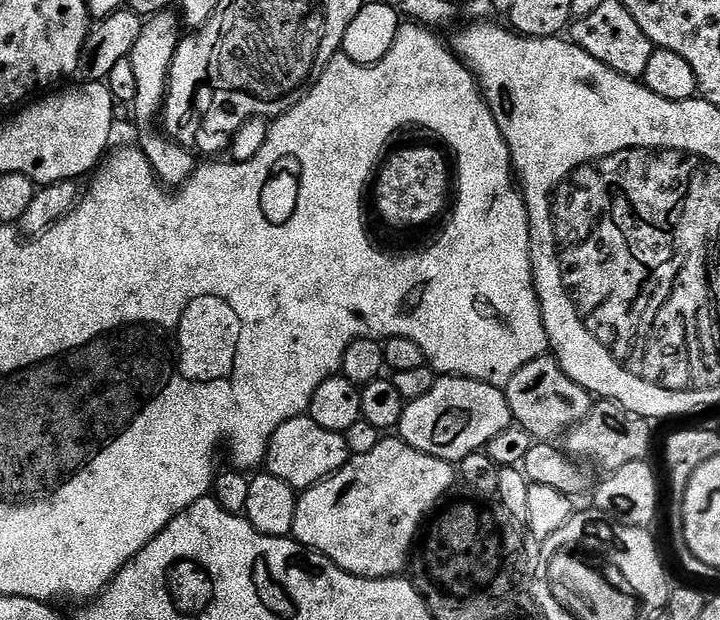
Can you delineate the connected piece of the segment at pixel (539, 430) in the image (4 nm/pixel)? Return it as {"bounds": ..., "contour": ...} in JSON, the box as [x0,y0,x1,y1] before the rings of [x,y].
{"bounds":[506,354,594,442],"contour":[[[548,354],[526,362],[526,366],[508,380],[506,395],[513,421],[525,428],[536,442],[552,442],[556,440],[555,436],[563,437],[569,428],[586,418],[594,403],[592,393],[570,379]]]}

